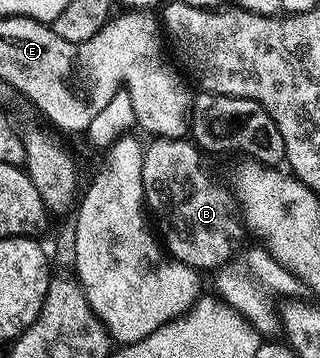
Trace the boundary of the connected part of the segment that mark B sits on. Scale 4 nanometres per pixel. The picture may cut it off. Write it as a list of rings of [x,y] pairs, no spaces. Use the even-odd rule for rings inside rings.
[[[155,137],[150,141],[144,146],[141,165],[143,198],[146,210],[159,222],[158,234],[166,250],[172,259],[180,259],[200,273],[226,267],[236,258],[235,250],[245,236],[236,192],[211,172],[203,160],[204,152],[190,138]]]

